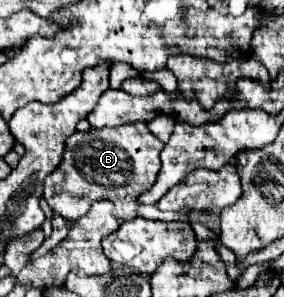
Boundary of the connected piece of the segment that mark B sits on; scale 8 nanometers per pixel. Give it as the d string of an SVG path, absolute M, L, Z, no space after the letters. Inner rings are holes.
M127 123L121 127L105 127L105 129L87 129L87 131L75 131L65 141L65 155L59 167L45 179L45 199L51 209L55 209L61 217L73 219L83 215L83 207L91 207L91 201L107 199L119 209L119 219L133 219L137 205L137 195L141 191L147 191L155 179L157 171L161 167L159 153L163 149L163 143L151 135L147 129L147 123Z

